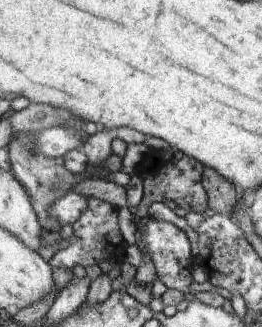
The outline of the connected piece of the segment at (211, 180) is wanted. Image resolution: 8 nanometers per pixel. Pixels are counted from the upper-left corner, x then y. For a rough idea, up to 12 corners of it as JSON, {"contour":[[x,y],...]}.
{"contour":[[203,167],[207,208],[232,215],[241,202],[237,186]]}

